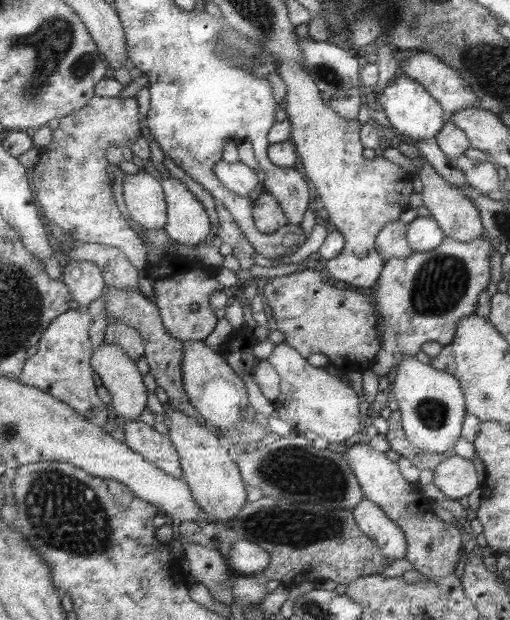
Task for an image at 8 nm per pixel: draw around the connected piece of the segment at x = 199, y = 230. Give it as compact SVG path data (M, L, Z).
M159 175L168 202L168 224L165 234L177 244L194 247L209 234L209 218L203 206L174 178Z

